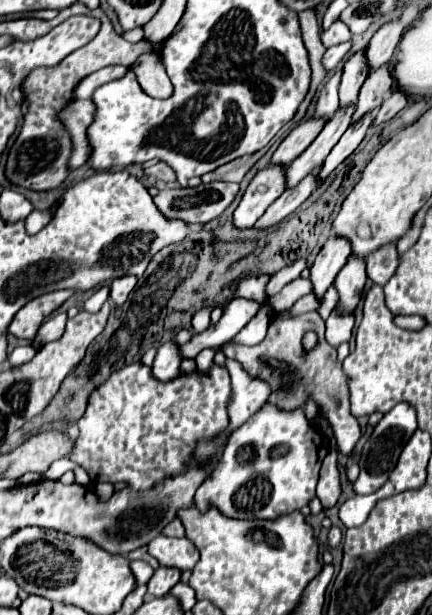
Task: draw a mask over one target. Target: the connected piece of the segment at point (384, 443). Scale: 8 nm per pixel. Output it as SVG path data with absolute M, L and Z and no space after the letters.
M406 402L396 404L390 412L384 414L384 418L374 426L370 440L362 448L360 462L358 462L360 476L354 482L356 494L372 494L386 482L386 478L390 476L390 470L394 470L394 464L398 462L398 454L402 452L402 446L406 446L406 442L410 440L410 434L414 434L414 430L416 430L416 414L414 414L412 406L406 406Z

